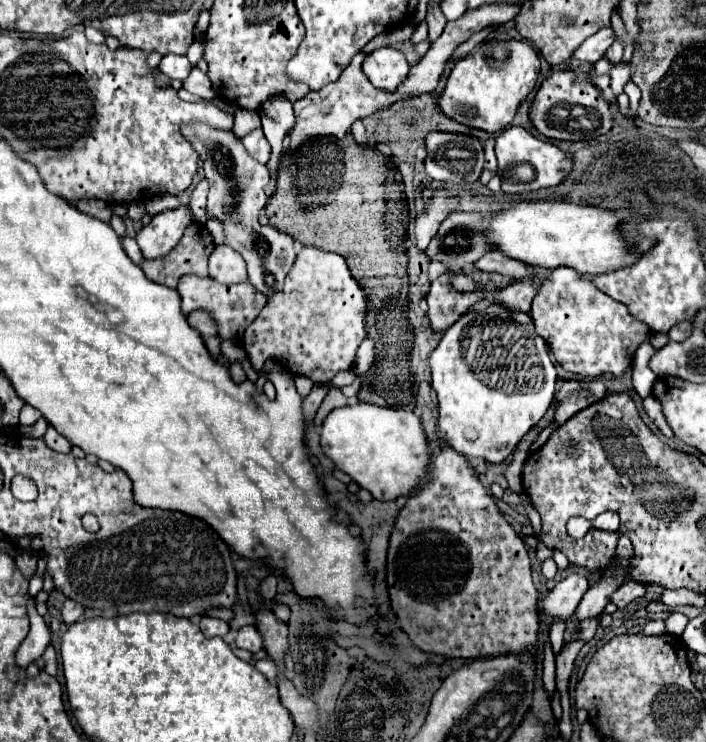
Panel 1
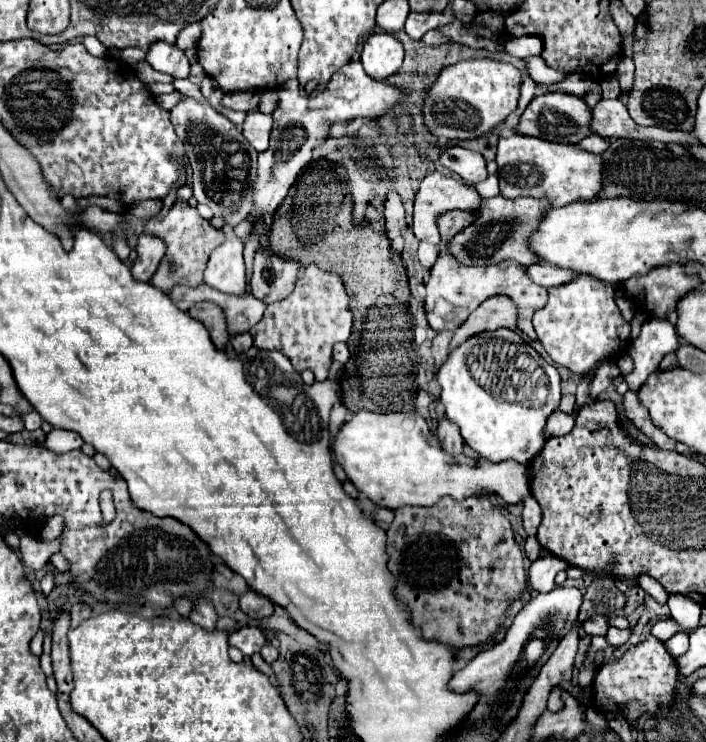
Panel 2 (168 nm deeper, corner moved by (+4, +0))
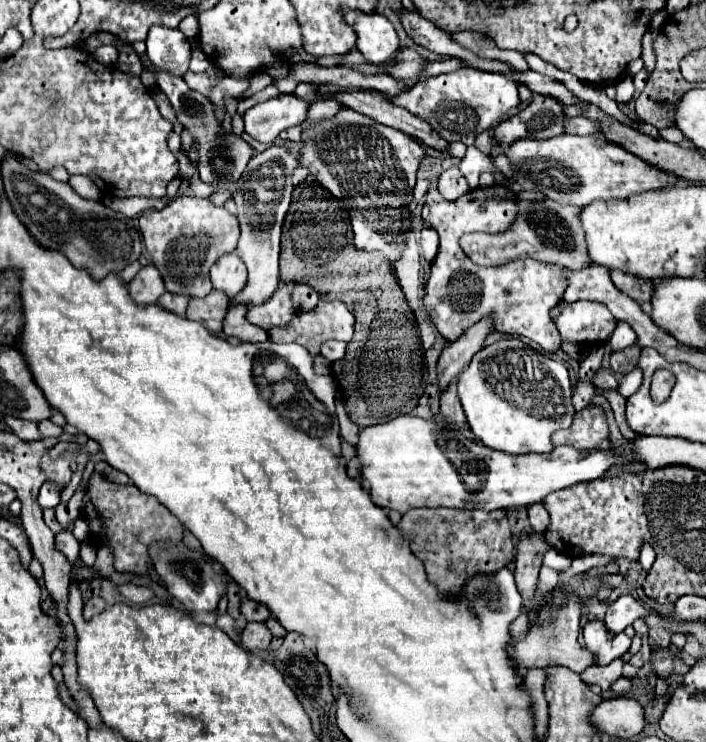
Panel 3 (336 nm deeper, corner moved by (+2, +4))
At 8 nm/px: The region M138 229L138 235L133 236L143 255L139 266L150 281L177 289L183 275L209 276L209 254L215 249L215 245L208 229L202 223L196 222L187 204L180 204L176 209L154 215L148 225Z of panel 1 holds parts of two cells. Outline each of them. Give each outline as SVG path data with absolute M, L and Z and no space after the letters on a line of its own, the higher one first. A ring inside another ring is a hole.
M180 204L176 209L168 209L154 215L150 223L140 226L138 235L133 236L142 251L143 258L156 259L176 247L191 223L197 222L190 207L187 204Z
M191 223L176 247L162 257L143 258L139 266L150 281L177 289L183 275L209 276L209 254L215 249L212 241L202 223Z

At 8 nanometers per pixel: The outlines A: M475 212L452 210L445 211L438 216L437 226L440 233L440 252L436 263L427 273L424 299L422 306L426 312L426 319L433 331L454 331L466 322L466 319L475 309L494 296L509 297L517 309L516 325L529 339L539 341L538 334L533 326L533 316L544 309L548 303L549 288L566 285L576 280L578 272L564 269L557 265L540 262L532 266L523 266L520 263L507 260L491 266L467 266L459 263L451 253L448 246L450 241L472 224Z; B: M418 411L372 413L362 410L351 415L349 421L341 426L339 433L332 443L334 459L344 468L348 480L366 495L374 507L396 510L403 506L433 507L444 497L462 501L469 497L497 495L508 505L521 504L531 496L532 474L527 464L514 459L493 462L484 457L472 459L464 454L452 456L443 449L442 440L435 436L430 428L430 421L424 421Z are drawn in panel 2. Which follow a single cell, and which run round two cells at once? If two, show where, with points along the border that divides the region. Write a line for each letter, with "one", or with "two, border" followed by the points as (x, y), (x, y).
A: two, border (525, 266), (527, 274), (533, 280), (541, 286), (548, 288)
B: one

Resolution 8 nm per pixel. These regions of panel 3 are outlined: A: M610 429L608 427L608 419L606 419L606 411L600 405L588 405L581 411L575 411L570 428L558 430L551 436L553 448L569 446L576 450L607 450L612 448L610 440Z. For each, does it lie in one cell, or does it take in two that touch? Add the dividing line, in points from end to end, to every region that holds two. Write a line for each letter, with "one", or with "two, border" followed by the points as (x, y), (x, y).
A: one

